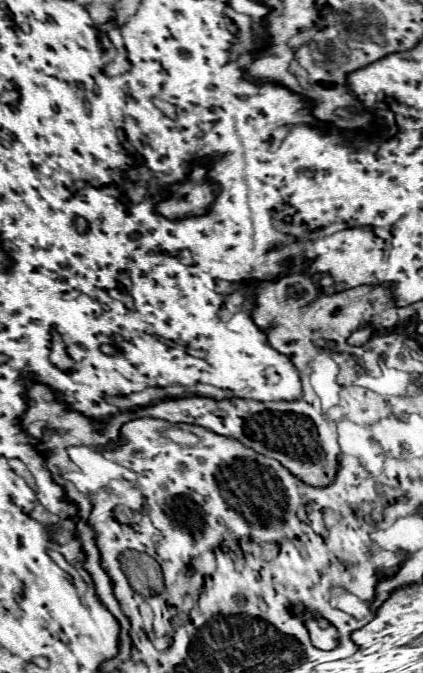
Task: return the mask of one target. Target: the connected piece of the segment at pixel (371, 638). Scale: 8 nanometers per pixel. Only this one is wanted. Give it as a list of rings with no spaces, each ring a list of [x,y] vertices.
[[[376,617],[374,621],[370,621],[366,627],[362,627],[360,631],[352,633],[352,641],[362,649],[362,647],[370,647],[376,643]]]

